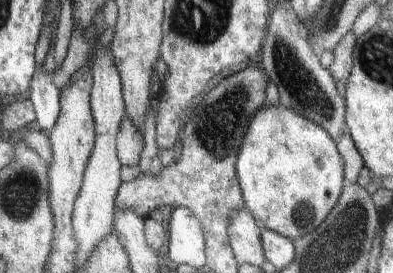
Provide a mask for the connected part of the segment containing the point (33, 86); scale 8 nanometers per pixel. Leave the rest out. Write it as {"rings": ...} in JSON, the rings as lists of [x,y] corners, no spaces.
{"rings":[[[37,64],[36,74],[30,83],[29,101],[34,109],[37,124],[45,134],[55,127],[60,114],[60,90],[52,82],[52,73],[47,74]]]}

